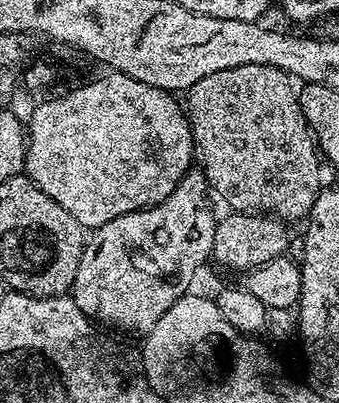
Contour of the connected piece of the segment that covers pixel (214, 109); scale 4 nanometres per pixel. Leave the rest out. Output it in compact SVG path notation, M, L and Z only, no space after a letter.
M241 64L237 68L225 68L221 72L213 72L201 80L197 80L197 84L193 84L185 92L185 113L191 125L191 138L195 142L198 165L201 167L203 175L207 178L208 187L214 193L216 190L231 205L228 207L232 211L241 214L266 214L280 219L284 223L292 224L291 222L297 221L298 218L300 220L306 219L310 209L313 208L314 201L317 200L321 189L321 183L319 183L321 154L311 133L311 127L307 125L307 117L303 114L303 105L299 103L299 94L291 85L293 85L291 75L281 72L277 68L266 66L265 64Z

